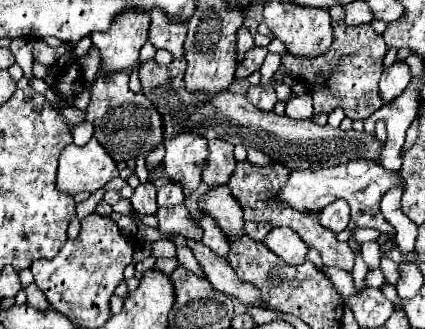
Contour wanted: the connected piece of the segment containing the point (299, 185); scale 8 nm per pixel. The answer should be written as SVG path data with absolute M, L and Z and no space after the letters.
M352 159L348 163L330 167L330 169L314 169L314 171L294 171L292 177L288 177L284 189L280 189L280 201L286 201L288 205L292 205L294 209L300 211L318 211L324 209L328 203L332 203L334 199L344 197L350 207L352 207L352 221L360 228L375 228L381 232L392 235L392 239L384 245L384 253L382 255L379 268L383 272L386 282L396 285L400 275L398 273L398 265L386 257L386 252L390 250L395 243L396 230L386 221L380 212L380 199L382 195L388 191L388 187L394 185L404 185L404 177L394 171L384 169L380 163L376 161L366 161L366 159Z

